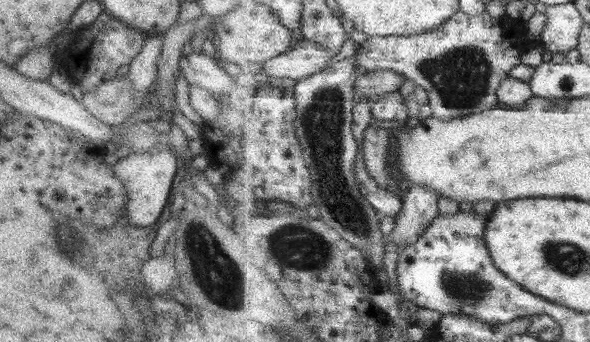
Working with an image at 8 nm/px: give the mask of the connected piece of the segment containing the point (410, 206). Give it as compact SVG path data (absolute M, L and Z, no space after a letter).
M413 185L404 197L405 208L397 216L396 227L391 233L395 243L411 246L435 223L439 214L441 195L427 185Z

